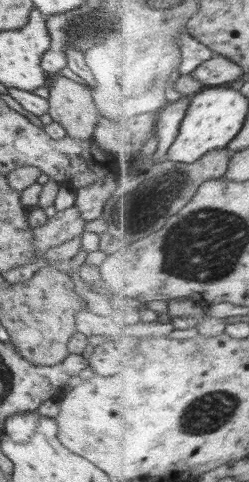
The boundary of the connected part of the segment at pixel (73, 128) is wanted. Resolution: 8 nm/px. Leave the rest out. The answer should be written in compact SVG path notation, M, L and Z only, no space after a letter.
M59 74L49 76L47 89L47 113L64 128L65 136L78 141L92 139L98 111L94 107L93 97L90 97L91 89Z

